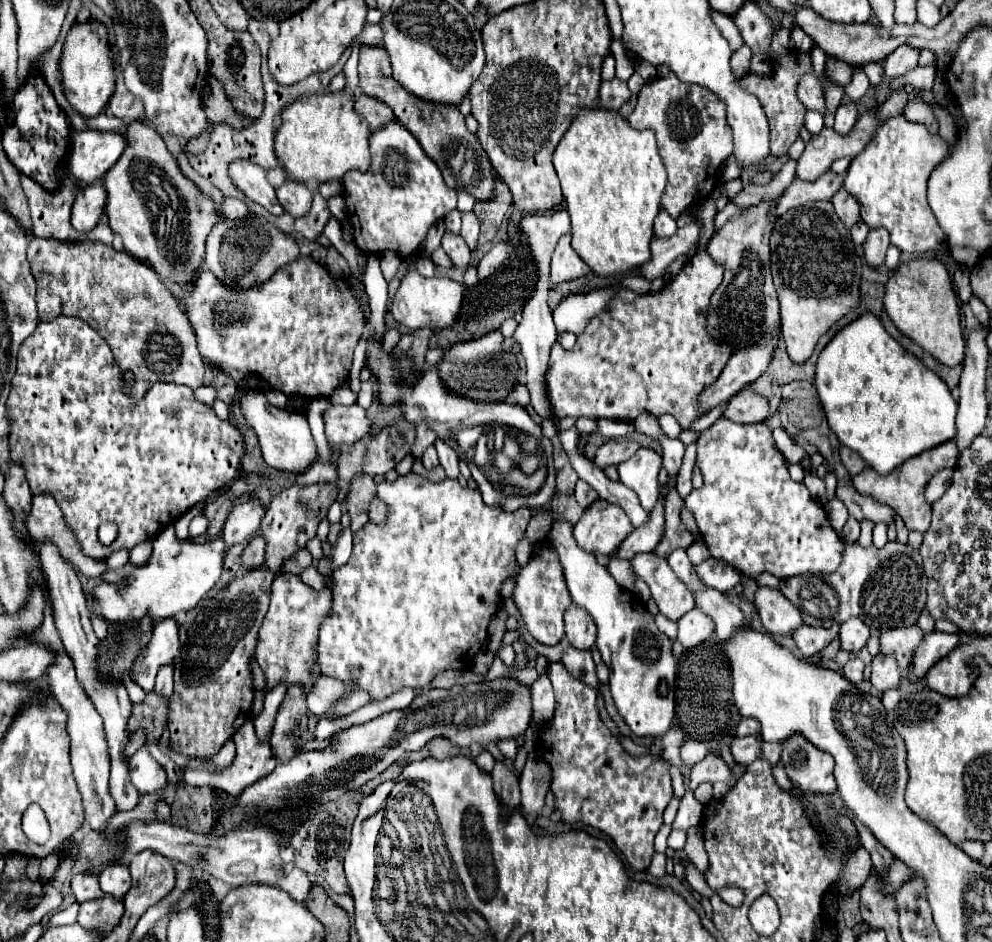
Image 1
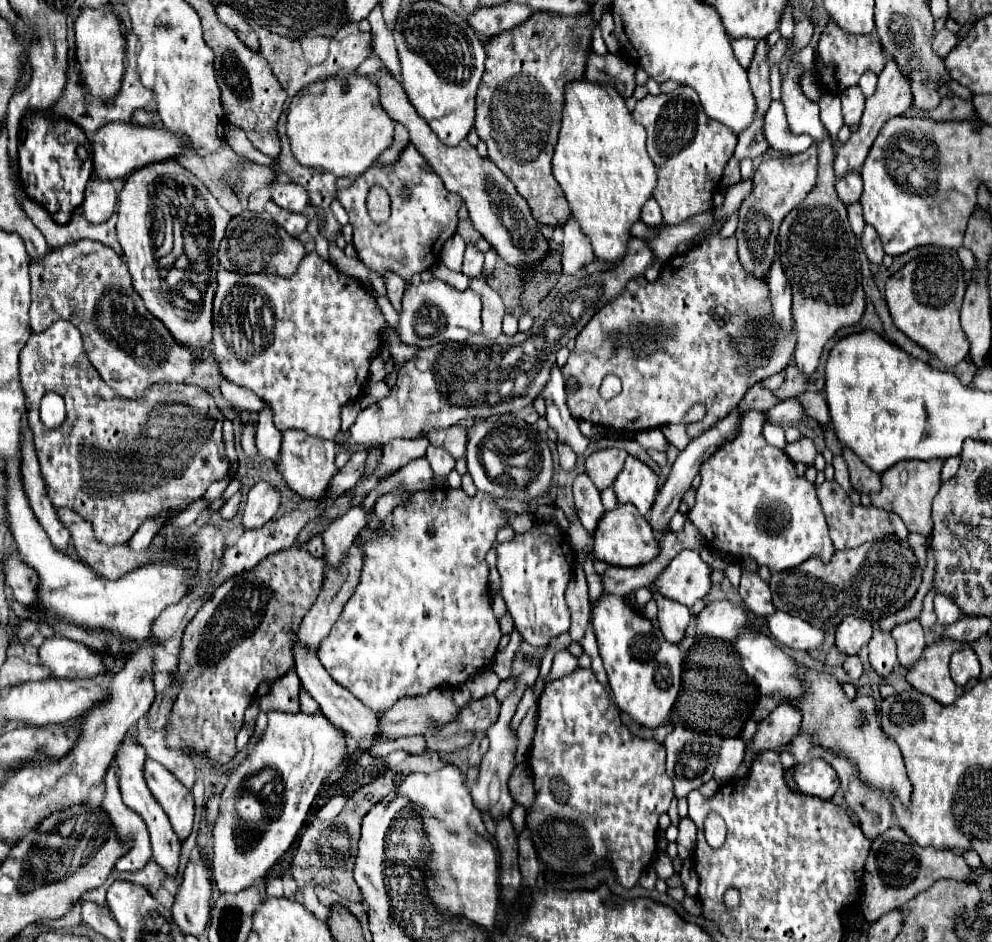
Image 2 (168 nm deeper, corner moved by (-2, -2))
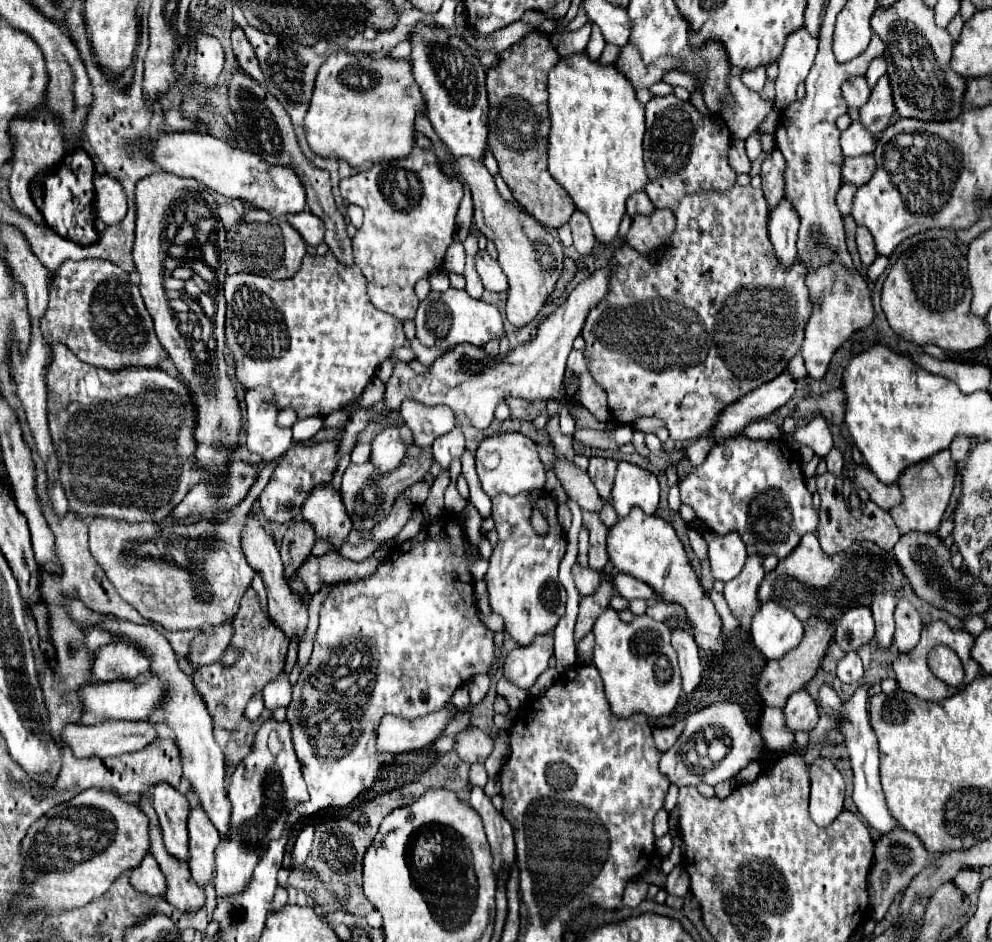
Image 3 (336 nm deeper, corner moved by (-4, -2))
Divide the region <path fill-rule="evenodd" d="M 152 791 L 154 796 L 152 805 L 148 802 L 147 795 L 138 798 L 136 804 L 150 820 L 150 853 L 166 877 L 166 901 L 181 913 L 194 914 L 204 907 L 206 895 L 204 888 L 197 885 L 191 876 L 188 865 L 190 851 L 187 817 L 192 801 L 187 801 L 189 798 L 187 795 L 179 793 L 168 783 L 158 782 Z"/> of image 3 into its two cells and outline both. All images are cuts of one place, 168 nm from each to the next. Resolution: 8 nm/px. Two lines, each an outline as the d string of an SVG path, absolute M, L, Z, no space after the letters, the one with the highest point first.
M158 782L152 791L152 806L157 813L167 853L179 861L188 862L190 851L187 817L192 801L187 801L187 795L179 793L168 783Z
M147 795L138 798L136 804L150 820L150 853L153 854L166 877L166 901L181 913L199 912L199 909L205 905L204 888L194 881L188 862L179 861L167 853L157 813L148 802Z

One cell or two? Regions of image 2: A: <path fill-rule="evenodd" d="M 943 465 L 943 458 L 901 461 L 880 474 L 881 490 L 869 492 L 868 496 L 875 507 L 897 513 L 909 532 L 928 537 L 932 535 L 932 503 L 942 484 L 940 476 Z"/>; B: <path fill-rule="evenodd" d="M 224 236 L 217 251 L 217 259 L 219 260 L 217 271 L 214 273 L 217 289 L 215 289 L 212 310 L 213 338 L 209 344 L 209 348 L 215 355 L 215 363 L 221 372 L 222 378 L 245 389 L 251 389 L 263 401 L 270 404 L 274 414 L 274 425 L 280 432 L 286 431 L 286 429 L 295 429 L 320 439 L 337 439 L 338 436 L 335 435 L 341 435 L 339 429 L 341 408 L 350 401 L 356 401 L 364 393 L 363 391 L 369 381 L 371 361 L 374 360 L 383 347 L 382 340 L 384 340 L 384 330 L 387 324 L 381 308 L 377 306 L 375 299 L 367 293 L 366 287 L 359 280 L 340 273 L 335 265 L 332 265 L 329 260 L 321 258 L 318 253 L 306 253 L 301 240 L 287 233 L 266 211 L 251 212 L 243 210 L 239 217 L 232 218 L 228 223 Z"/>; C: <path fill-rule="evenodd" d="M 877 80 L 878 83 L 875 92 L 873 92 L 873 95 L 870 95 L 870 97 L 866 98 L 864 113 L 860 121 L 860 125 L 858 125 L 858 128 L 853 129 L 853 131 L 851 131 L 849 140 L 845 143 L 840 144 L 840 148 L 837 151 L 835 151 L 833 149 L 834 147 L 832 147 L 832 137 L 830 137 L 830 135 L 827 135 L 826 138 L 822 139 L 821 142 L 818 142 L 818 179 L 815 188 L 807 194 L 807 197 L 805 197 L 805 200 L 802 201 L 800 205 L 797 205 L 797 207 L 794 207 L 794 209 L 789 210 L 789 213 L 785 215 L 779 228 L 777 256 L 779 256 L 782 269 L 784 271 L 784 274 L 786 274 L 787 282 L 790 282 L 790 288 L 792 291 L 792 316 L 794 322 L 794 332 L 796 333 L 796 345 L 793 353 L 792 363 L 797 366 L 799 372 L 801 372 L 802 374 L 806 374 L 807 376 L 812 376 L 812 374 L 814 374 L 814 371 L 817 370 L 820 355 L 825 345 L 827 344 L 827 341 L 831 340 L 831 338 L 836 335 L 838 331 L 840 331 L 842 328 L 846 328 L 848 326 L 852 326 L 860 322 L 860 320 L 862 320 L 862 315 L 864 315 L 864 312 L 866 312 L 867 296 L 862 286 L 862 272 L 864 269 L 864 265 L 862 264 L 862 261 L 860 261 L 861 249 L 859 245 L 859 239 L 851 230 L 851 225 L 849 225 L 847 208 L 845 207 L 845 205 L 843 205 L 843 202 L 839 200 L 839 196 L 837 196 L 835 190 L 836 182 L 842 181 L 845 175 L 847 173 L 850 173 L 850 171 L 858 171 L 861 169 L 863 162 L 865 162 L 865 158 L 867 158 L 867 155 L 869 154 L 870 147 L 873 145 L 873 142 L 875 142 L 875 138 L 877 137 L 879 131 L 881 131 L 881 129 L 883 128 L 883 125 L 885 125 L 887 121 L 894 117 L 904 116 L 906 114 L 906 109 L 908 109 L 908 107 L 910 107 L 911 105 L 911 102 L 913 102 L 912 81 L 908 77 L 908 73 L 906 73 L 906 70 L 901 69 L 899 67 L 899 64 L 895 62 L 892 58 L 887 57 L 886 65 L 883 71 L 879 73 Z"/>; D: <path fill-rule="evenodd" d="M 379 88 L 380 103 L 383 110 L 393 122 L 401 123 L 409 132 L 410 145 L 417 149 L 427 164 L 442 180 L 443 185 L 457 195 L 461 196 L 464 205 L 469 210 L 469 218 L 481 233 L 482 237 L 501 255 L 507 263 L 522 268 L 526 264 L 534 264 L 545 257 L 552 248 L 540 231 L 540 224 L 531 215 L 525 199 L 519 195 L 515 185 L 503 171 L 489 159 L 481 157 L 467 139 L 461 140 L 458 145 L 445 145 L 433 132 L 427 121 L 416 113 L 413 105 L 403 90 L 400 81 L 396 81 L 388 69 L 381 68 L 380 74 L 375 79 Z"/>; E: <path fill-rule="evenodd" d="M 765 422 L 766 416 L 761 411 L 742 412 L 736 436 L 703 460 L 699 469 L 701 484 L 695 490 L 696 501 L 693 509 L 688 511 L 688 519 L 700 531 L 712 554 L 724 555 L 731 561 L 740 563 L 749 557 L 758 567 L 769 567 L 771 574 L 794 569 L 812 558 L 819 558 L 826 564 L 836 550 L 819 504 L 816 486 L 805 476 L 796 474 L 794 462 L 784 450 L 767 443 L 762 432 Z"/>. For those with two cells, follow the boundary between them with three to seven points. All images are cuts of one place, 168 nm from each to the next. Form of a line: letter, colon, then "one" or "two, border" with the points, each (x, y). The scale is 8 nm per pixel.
A: one
B: two, border (306, 253), (290, 276), (266, 272), (239, 273), (217, 269)
C: two, border (836, 151), (832, 165), (836, 181)
D: one
E: one

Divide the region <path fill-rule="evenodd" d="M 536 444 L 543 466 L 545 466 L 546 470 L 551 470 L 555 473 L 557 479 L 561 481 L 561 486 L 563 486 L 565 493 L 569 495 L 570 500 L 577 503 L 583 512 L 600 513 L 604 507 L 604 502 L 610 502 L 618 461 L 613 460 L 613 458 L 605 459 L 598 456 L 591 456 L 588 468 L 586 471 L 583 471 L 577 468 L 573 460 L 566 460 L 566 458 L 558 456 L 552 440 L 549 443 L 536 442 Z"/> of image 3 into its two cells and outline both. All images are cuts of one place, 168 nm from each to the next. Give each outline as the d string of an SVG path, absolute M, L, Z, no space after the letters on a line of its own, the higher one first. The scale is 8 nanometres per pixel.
M536 442L540 461L546 470L551 470L561 481L561 486L570 500L579 505L583 512L600 513L604 507L604 501L597 494L597 488L593 485L587 471L577 468L573 460L558 456L552 442Z
M591 456L589 466L586 469L593 485L597 488L597 494L604 502L610 502L611 490L617 472L618 461L613 458Z

